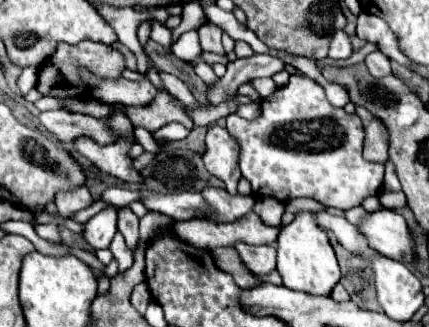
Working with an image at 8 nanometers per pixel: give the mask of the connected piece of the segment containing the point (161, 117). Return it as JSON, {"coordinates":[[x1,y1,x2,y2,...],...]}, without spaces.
{"coordinates":[[149,62,151,65,145,76,156,86,158,96,148,106,124,106,124,114,130,118,132,126,142,126,148,132,156,132,170,122,180,122,192,130,194,120,188,118,188,112,182,108,182,104,166,92,154,64]]}

